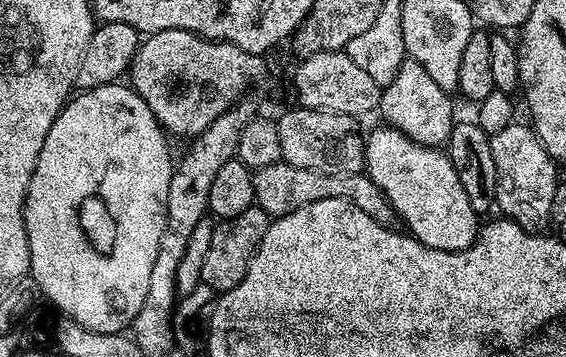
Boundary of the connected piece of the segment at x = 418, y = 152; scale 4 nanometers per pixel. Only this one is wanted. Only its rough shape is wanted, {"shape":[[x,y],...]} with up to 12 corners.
{"shape":[[380,125],[364,174],[431,249],[462,251],[479,213],[448,154]]}

